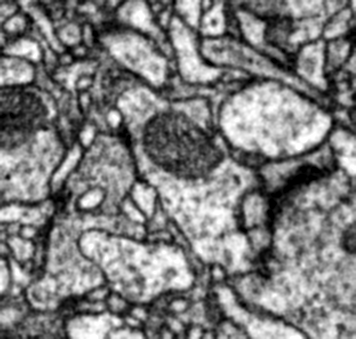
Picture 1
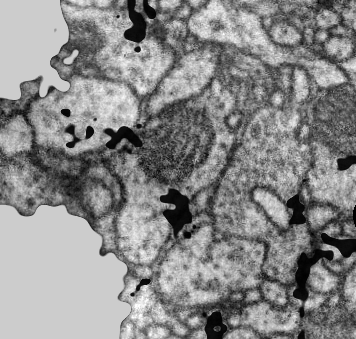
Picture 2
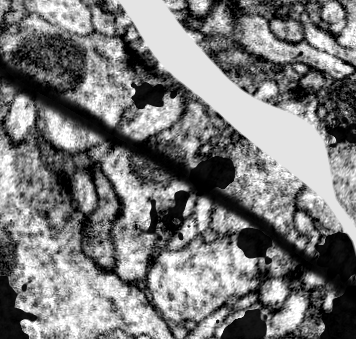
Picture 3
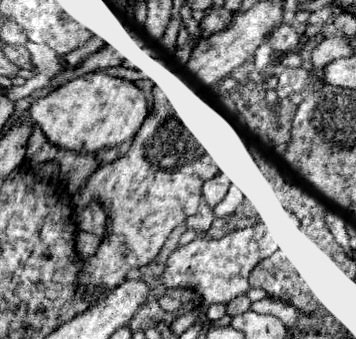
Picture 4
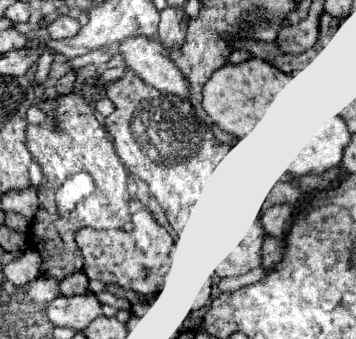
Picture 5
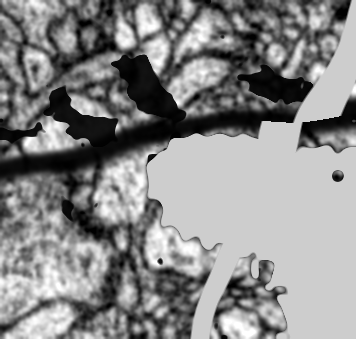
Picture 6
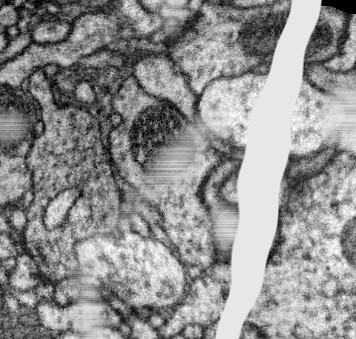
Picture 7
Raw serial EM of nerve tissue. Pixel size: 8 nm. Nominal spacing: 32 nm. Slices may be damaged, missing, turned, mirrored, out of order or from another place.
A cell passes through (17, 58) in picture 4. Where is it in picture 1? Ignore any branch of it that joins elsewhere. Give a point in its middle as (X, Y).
(337, 50)

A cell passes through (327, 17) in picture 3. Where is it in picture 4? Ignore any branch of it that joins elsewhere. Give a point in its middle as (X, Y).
(346, 23)

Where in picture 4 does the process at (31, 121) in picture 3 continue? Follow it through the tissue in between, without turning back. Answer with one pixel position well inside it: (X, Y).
(11, 151)

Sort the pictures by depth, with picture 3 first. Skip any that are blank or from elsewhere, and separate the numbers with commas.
3, 7, 2, 5, 6, 1, 4

